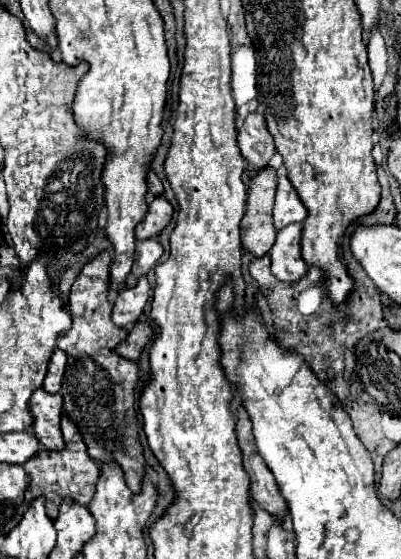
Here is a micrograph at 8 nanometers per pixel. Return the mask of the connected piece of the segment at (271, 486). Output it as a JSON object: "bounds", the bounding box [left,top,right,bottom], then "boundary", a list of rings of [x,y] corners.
{"bounds":[237,403,287,519],"boundary":[[[245,403],[239,405],[239,421],[237,421],[237,437],[239,447],[243,451],[243,465],[245,471],[251,477],[251,497],[261,505],[261,509],[269,511],[271,515],[283,519],[287,513],[287,503],[279,493],[279,487],[275,483],[275,477],[271,475],[271,469],[267,463],[263,463],[263,457],[255,449],[255,439],[251,433],[251,419],[245,411]]]}

